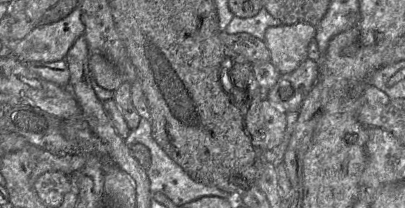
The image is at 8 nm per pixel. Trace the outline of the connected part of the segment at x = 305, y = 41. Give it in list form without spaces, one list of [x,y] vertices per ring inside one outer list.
[[[308,23],[282,24],[267,28],[264,37],[270,61],[280,74],[287,74],[308,58],[308,46],[316,37],[316,27]]]

